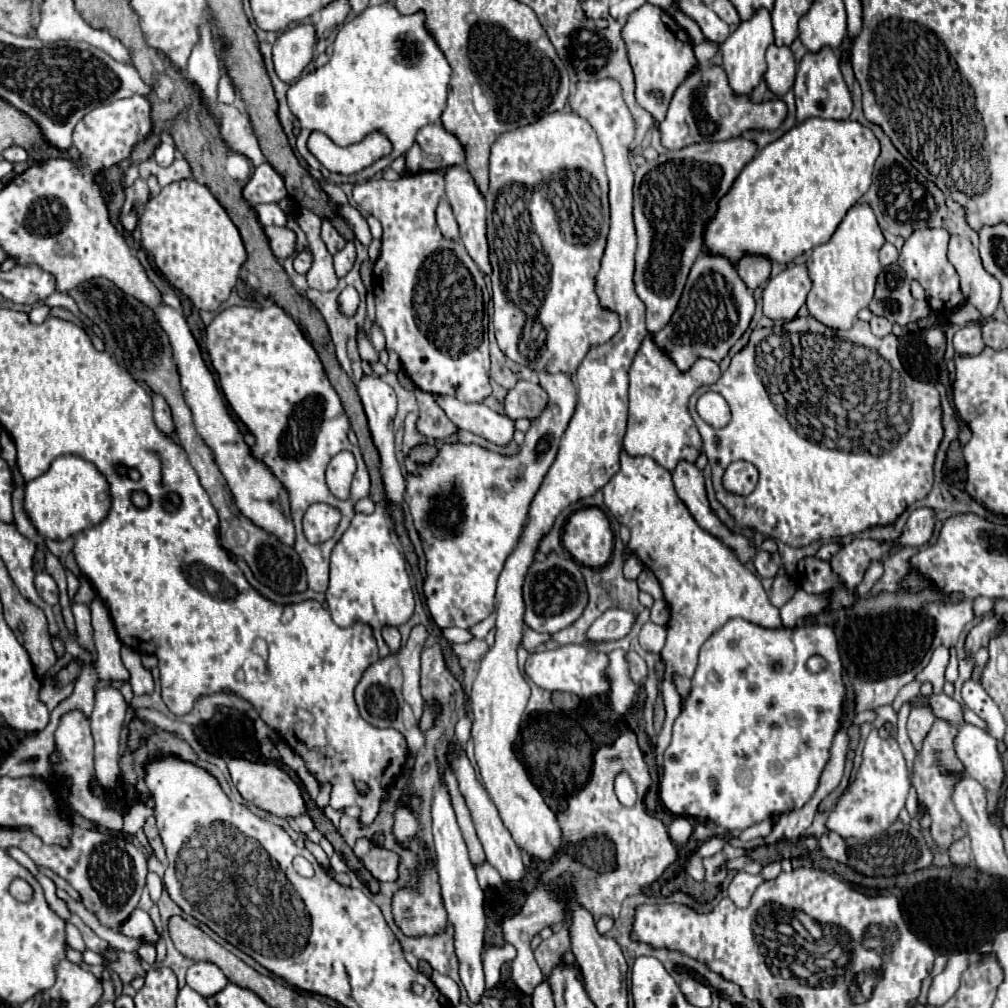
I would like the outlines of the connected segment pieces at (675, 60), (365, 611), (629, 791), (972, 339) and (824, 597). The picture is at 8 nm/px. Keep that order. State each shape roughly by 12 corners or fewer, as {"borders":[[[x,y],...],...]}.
{"borders":[[[650,3],[622,29],[636,101],[662,121],[696,65],[692,41]],[[382,505],[330,557],[336,625],[400,627],[414,613]],[[626,771],[616,773],[614,791],[626,807],[634,805],[636,789]],[[978,325],[960,327],[954,349],[962,355],[976,355],[984,349]],[[796,591],[780,609],[784,627],[806,615],[826,611],[830,591]]]}

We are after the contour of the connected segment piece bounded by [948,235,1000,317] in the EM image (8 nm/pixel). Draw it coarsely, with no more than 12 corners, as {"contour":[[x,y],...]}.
{"contour":[[952,235],[948,261],[966,301],[990,317],[1000,283],[972,241]]}

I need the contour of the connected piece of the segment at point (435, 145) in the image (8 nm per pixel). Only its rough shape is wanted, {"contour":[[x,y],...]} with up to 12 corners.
{"contour":[[440,123],[422,127],[406,153],[410,173],[464,165],[462,143]]}

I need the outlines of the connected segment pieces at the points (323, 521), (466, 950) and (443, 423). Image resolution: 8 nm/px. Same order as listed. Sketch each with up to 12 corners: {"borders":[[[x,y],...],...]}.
{"borders":[[[314,503],[302,519],[306,539],[328,541],[340,523],[338,509]],[[438,783],[432,833],[460,979],[486,991],[486,893],[476,881],[450,795]],[[418,389],[416,429],[432,439],[448,439],[458,427]]]}

